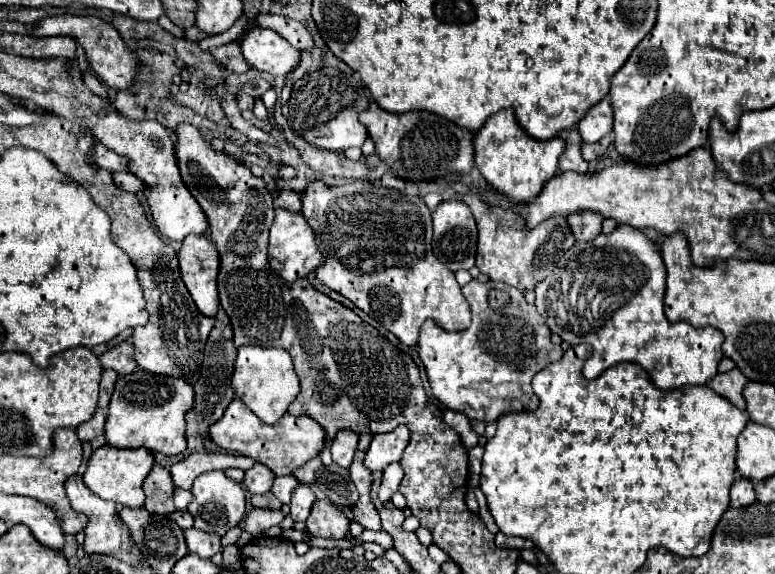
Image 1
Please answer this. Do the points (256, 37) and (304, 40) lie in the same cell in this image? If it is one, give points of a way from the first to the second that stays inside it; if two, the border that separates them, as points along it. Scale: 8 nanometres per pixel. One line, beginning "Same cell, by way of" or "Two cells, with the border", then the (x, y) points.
Two cells, with the border (252, 24), (274, 30), (300, 52)

